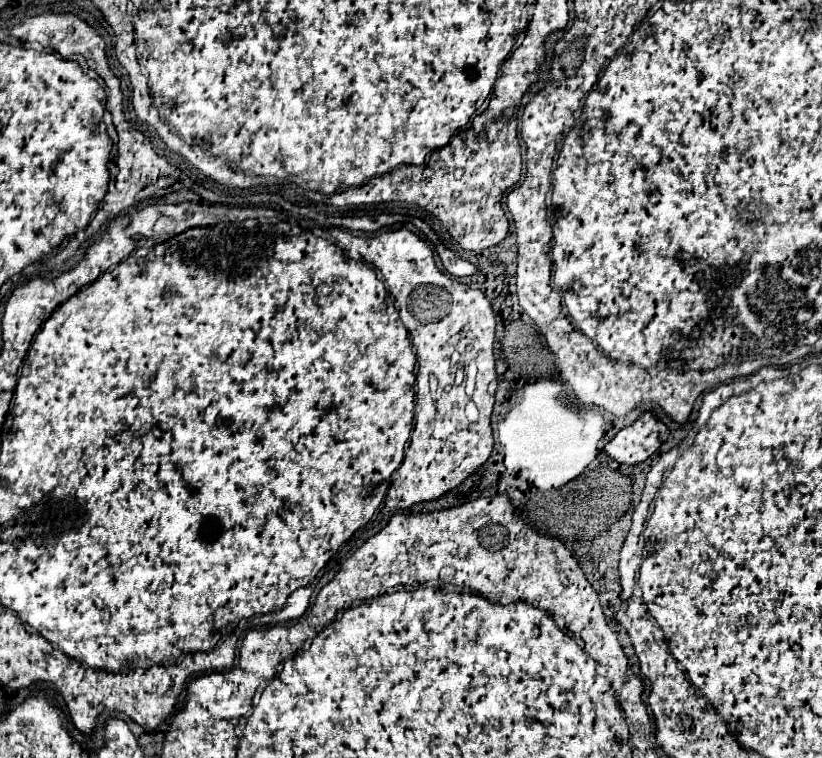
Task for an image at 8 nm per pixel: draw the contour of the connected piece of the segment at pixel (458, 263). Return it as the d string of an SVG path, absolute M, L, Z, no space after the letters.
M439 243L435 250L442 260L442 263L444 263L446 271L448 271L450 275L454 275L454 277L474 275L474 273L478 271L472 263L468 263L468 261L464 261L464 259L460 259L460 257L456 257L456 255L454 255L454 253L442 243Z

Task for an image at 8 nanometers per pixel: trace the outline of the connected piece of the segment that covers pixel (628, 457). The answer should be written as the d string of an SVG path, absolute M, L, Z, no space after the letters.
M644 413L630 427L622 429L604 449L618 463L638 465L654 455L668 435L670 431L664 423L656 421L652 413Z

